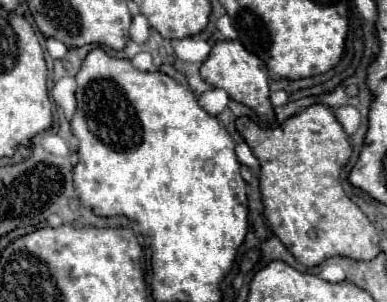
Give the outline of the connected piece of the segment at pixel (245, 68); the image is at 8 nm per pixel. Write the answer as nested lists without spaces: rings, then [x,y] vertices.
[[[218,40],[212,46],[210,56],[202,62],[200,74],[208,84],[220,86],[222,90],[226,90],[226,94],[232,100],[242,102],[244,106],[252,108],[260,116],[262,122],[266,122],[266,124],[274,122],[274,110],[270,104],[270,88],[268,88],[268,70],[256,54],[248,52],[240,44],[240,40]]]

